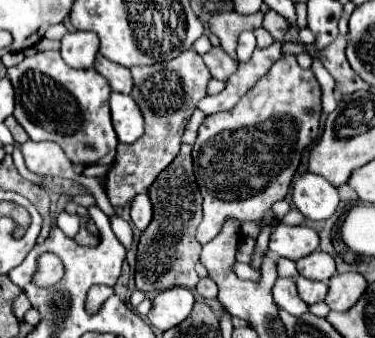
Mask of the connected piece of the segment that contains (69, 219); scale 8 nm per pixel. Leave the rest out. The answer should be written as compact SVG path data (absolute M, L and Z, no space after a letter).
M62 211L56 219L58 227L68 235L68 237L74 237L78 233L78 227L80 227L80 219L76 215L68 215L66 211Z

